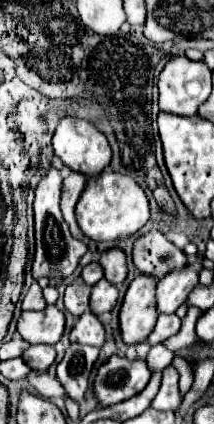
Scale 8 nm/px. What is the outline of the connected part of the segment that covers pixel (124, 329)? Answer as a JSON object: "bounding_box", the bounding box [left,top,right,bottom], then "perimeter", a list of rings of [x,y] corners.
{"bounding_box":[119,275,157,345],"perimeter":[[[139,275],[129,285],[121,313],[119,313],[119,329],[125,345],[143,343],[155,327],[157,321],[155,309],[155,281],[147,275]]]}

